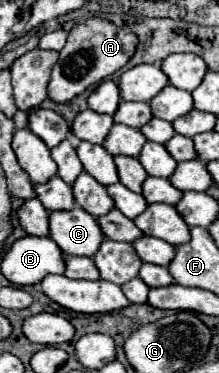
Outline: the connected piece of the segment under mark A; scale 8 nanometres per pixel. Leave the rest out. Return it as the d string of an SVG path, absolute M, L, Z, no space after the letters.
M93 17L83 25L77 25L69 31L67 45L59 53L59 61L53 67L49 81L49 101L53 103L69 103L73 97L81 95L91 85L99 85L105 77L119 71L135 53L137 37L123 27L113 25L111 21Z

